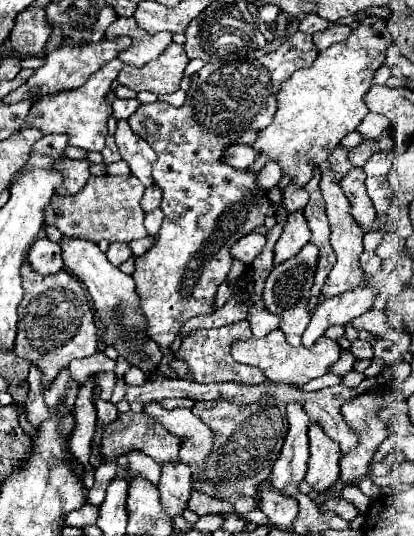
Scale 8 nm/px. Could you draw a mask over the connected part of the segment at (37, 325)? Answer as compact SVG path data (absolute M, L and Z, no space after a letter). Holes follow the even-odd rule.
M29 263L22 265L24 299L18 309L18 337L16 355L26 357L32 365L42 369L44 387L58 375L62 367L76 357L88 357L98 347L98 327L94 323L92 303L82 283L66 269L54 275L40 275ZM34 315L34 317L32 317Z

